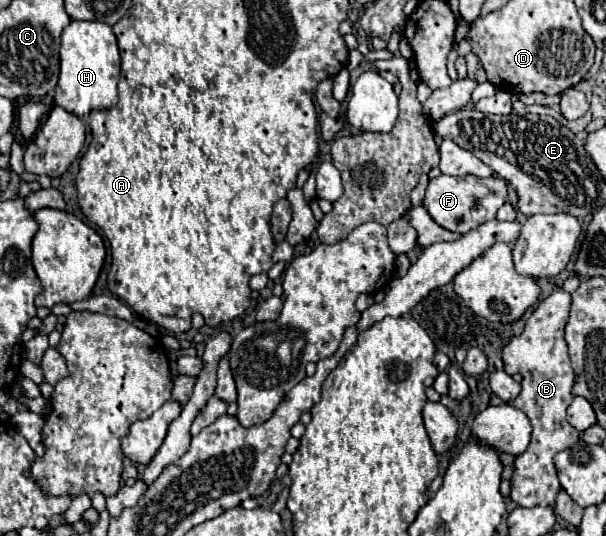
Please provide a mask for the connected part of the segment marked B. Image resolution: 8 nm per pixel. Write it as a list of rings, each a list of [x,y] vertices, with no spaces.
[[[557,290],[545,300],[539,302],[537,310],[527,320],[527,326],[521,336],[515,336],[503,348],[505,372],[523,376],[521,394],[509,404],[523,410],[533,426],[531,444],[525,454],[517,456],[515,472],[513,472],[513,488],[511,498],[523,508],[533,506],[553,506],[561,484],[557,480],[553,456],[561,450],[571,448],[579,440],[579,432],[567,422],[567,408],[573,402],[573,380],[575,372],[571,368],[571,360],[567,354],[567,344],[563,338],[563,328],[569,318],[571,294],[565,290]]]

